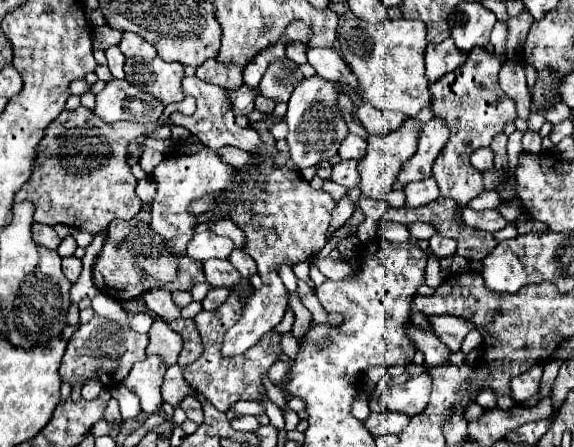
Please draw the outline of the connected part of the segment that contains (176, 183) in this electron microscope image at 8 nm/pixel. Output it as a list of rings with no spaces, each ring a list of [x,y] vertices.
[[[203,148],[201,152],[189,156],[167,156],[153,172],[153,178],[157,182],[157,196],[153,200],[153,218],[149,224],[163,238],[165,248],[157,256],[137,256],[137,268],[143,270],[147,276],[157,278],[159,282],[175,280],[179,270],[179,258],[187,254],[185,250],[197,224],[195,216],[187,212],[187,206],[201,196],[213,196],[227,190],[233,184],[233,176],[235,168],[221,162],[221,158],[211,148]]]

